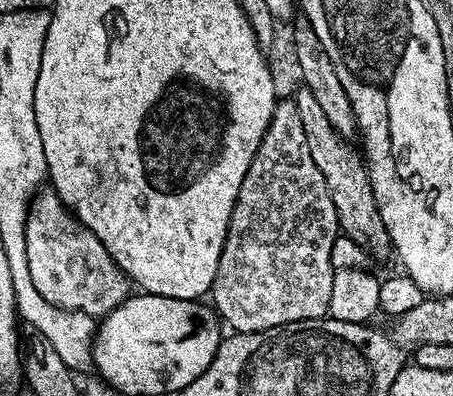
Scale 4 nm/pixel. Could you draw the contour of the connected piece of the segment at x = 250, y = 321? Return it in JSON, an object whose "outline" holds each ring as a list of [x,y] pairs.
{"outline":[[[278,100],[275,111],[271,115],[271,123],[259,143],[259,151],[255,151],[255,159],[251,159],[251,167],[247,167],[247,175],[243,175],[243,187],[239,187],[237,202],[231,211],[231,219],[227,227],[227,239],[223,243],[223,251],[219,255],[219,267],[215,271],[211,290],[211,298],[213,297],[211,305],[218,318],[232,332],[254,333],[255,331],[267,331],[271,327],[279,327],[287,323],[299,323],[300,321],[310,321],[326,316],[331,303],[331,283],[335,272],[332,265],[332,248],[338,234],[339,226],[335,203],[331,203],[331,191],[327,191],[323,171],[319,171],[319,167],[315,167],[315,159],[311,159],[311,147],[307,147],[307,135],[303,131],[303,122],[299,119],[299,107],[296,100]]]}

